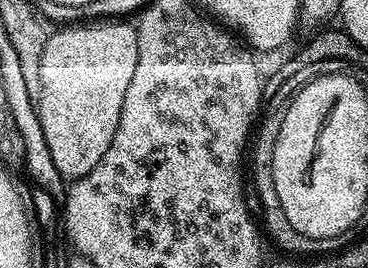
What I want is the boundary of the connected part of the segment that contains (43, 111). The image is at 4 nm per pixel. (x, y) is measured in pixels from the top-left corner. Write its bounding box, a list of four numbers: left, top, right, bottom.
[36,23,138,182]

